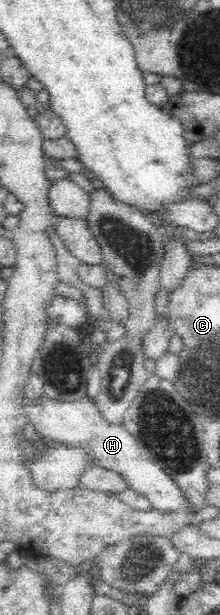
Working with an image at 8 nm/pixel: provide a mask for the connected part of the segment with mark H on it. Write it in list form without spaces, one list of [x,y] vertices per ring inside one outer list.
[[[87,395],[72,401],[41,396],[39,402],[27,402],[24,398],[23,407],[27,413],[27,423],[36,429],[44,442],[59,441],[88,447],[92,464],[123,474],[129,488],[145,496],[153,509],[162,513],[185,513],[195,516],[192,502],[177,485],[176,479],[160,463],[147,456],[144,448],[139,446],[135,437],[123,424],[108,423],[100,415],[95,402]]]

